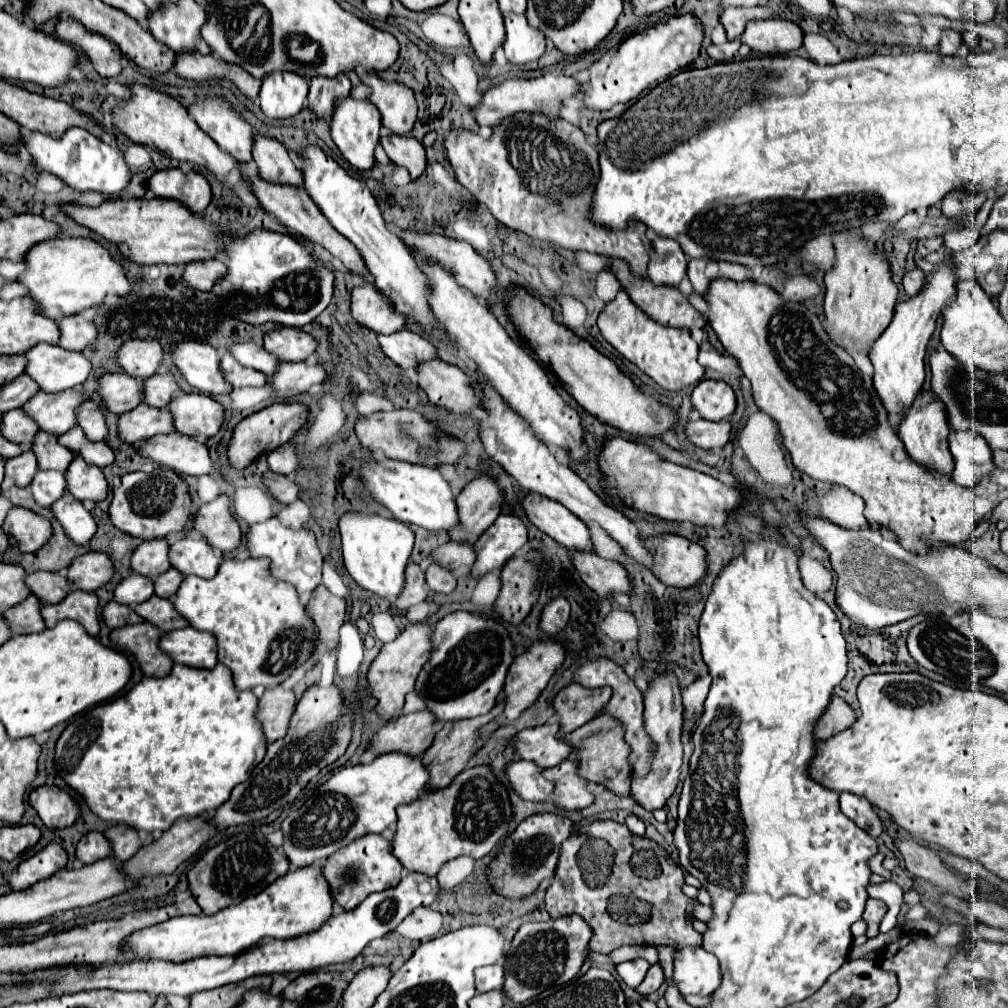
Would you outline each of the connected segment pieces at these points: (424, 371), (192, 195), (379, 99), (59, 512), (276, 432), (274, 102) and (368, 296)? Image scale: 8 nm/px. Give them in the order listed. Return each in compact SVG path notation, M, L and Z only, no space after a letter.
M440 359L420 365L418 385L428 395L430 403L452 413L468 413L470 409L482 407L470 377L456 365L448 365Z
M178 167L162 169L150 177L148 187L154 197L182 201L196 215L202 215L202 209L206 209L206 205L212 201L210 183L198 171L184 173Z
M364 73L362 83L370 87L370 101L382 115L382 125L396 135L408 135L416 121L416 99L412 89L402 83L384 81L378 75Z
M62 495L54 505L52 511L56 515L56 519L62 523L66 535L78 543L78 545L86 545L94 533L96 533L96 521L92 517L92 513L84 507L82 501L76 501L72 495Z
M274 403L246 419L242 419L232 435L230 447L228 447L228 457L232 461L232 465L236 469L244 469L248 467L258 455L262 453L270 453L272 449L292 441L304 427L308 421L308 407L302 403Z
M268 73L262 79L260 89L260 107L270 119L288 119L294 117L308 95L308 83L298 73Z
M372 283L354 287L352 317L360 325L364 325L376 333L382 333L382 335L390 335L400 329L406 329L406 321L408 321L408 317L394 311L390 297L386 297Z

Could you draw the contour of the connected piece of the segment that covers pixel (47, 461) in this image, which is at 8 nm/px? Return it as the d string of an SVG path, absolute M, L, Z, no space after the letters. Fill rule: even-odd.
M40 431L32 443L32 451L38 457L40 469L68 469L68 463L74 461L74 453L70 449L64 449L64 445L58 443L58 435Z

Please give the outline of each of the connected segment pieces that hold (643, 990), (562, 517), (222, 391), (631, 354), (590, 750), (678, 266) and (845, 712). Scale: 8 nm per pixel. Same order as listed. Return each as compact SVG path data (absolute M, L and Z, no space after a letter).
M656 963L656 965L652 965L652 967L648 969L646 979L636 987L636 991L638 991L640 995L644 995L644 997L646 997L646 995L650 995L650 993L658 991L662 983L664 983L664 971L662 971L662 965L660 965L660 963Z
M528 493L522 499L522 503L524 503L528 519L540 531L550 535L554 541L558 541L566 549L594 553L594 543L592 543L588 527L568 509L564 509L564 505L544 499L536 493Z
M184 341L174 351L174 363L186 381L206 395L228 395L232 391L220 373L220 355L210 345Z
M624 289L618 291L616 299L606 303L598 317L598 327L602 337L628 361L632 361L638 369L642 369L648 377L652 377L662 389L678 391L688 385L702 381L704 367L698 363L698 345L690 337L688 329L672 329L662 327L660 323L652 321L634 301L630 301Z
M604 713L602 717L596 717L590 723L568 733L564 739L578 747L580 777L600 783L616 795L630 795L630 745L626 745L624 741L624 725L618 719L612 719Z
M652 237L652 257L648 263L648 277L656 285L676 287L686 275L686 257L680 245L668 237Z
M834 695L824 717L820 717L814 735L816 735L816 739L826 741L828 737L834 737L836 733L852 727L852 721L856 721L856 713L852 711L852 707Z

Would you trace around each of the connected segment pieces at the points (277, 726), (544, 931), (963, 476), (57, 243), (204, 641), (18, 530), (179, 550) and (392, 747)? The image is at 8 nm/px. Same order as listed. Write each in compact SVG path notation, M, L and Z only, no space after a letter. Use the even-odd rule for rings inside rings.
M272 687L266 689L264 695L260 697L258 705L258 719L264 725L264 735L268 743L282 739L288 731L290 719L296 711L296 695L292 689L284 687Z
M580 915L560 917L556 921L546 923L524 923L512 939L508 949L508 959L504 963L506 969L506 983L504 993L514 1003L528 1003L532 997L540 995L548 989L548 985L566 985L572 981L588 951L588 941L592 939L592 929Z
M952 431L948 443L954 457L952 479L962 487L976 487L992 469L992 449L976 431Z
M56 237L44 241L26 255L26 263L30 269L20 275L18 281L30 289L32 299L44 309L44 315L54 321L76 315L88 307L98 307L104 303L106 295L124 297L132 293L132 283L124 275L120 261L94 239Z
M184 627L162 635L160 647L174 659L174 663L200 669L214 669L214 665L218 663L216 637L194 627Z
M24 507L10 509L2 529L8 533L8 537L16 539L22 553L34 553L42 549L52 537L52 523Z
M182 537L170 545L170 563L184 575L212 579L220 567L222 555L204 541L204 537Z
M418 711L410 713L406 717L400 717L398 721L386 723L374 737L372 745L368 749L374 749L376 753L410 753L410 755L422 755L436 737L436 717L434 713Z

